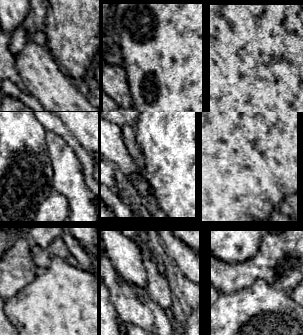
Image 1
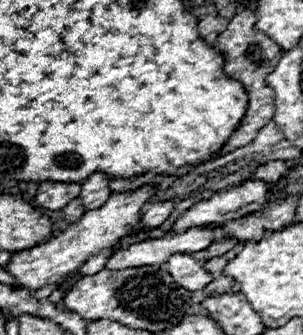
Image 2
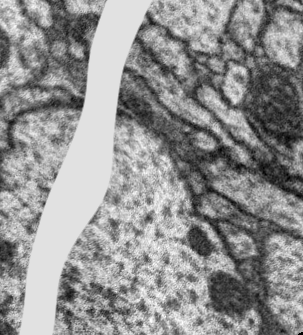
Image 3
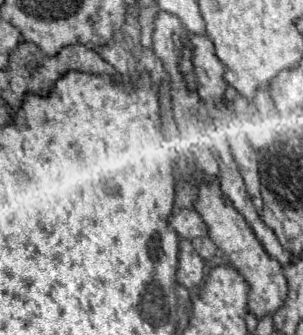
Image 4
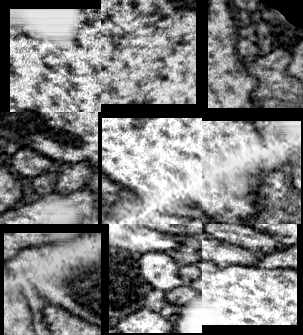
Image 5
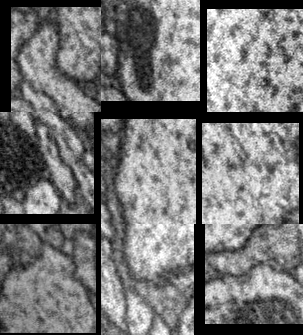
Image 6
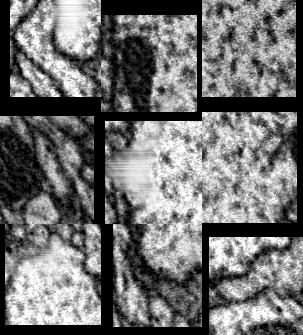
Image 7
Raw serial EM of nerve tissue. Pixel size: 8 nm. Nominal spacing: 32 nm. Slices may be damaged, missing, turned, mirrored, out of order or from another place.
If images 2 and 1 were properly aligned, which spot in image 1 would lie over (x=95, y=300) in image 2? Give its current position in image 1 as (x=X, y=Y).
(x=12, y=123)

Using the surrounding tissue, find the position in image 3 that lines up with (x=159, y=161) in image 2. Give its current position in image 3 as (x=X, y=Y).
(x=160, y=165)

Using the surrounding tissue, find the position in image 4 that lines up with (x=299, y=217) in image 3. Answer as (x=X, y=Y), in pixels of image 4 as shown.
(x=253, y=263)

